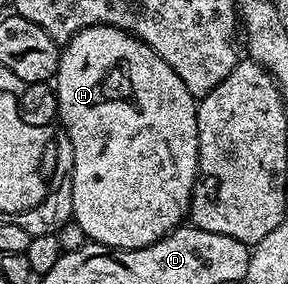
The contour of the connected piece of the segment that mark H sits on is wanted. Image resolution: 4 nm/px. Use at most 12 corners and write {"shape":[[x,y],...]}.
{"shape":[[123,28],[66,41],[52,87],[87,241],[187,219],[198,105]]}

